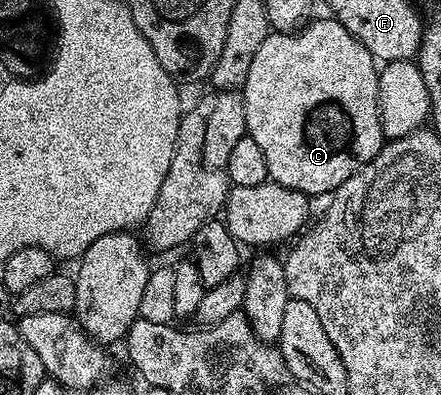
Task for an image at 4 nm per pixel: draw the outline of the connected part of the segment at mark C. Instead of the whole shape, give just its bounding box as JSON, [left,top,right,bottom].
[240,18,384,198]

